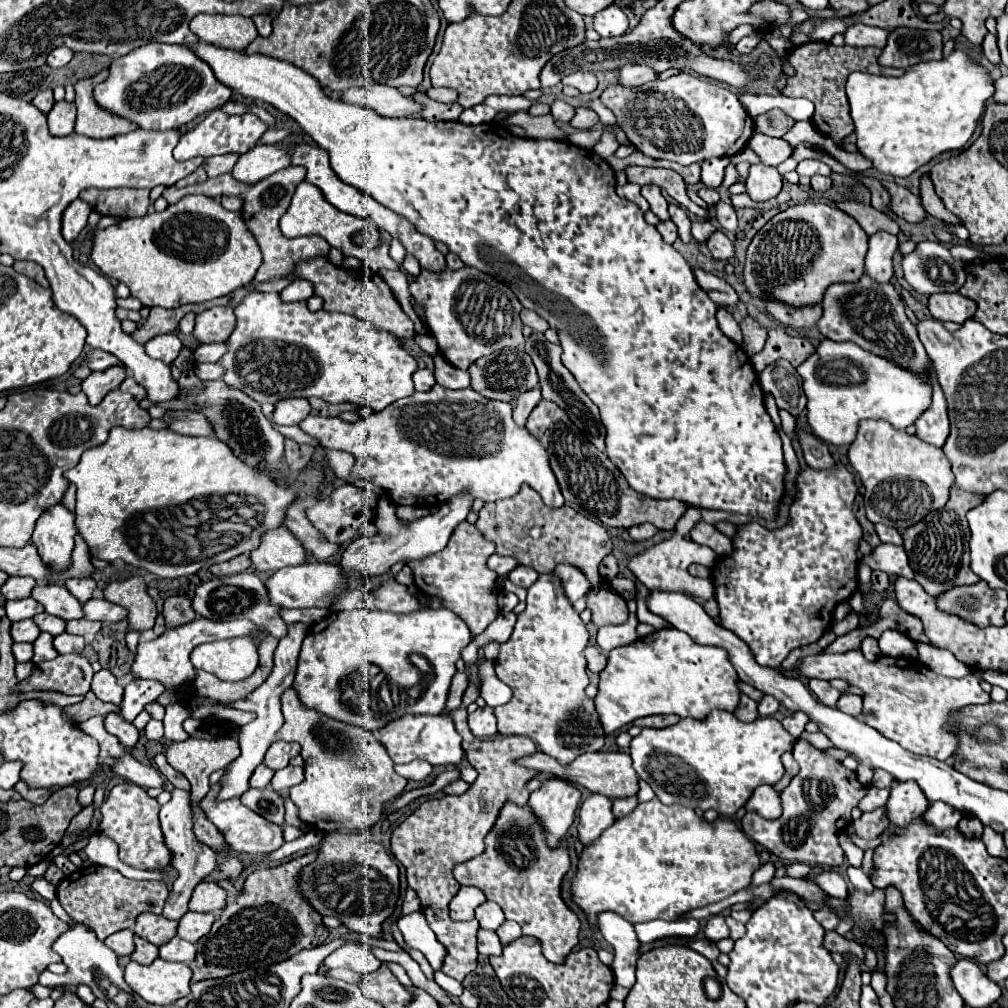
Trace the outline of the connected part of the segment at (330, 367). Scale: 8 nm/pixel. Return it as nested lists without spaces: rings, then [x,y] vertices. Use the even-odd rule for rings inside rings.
[[[249,294],[237,308],[237,328],[229,336],[229,352],[219,360],[219,364],[227,370],[225,382],[233,388],[243,390],[255,402],[277,404],[285,398],[323,398],[329,404],[351,402],[357,406],[369,406],[373,412],[381,412],[389,404],[399,398],[407,398],[415,392],[413,388],[413,372],[417,370],[417,360],[401,346],[399,338],[385,332],[383,328],[359,320],[349,314],[335,312],[309,312],[305,302],[281,302],[279,294]]]

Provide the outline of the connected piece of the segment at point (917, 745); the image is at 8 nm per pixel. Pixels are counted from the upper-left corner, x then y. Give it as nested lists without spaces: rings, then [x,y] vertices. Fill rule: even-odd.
[[[861,652],[843,654],[819,654],[803,658],[799,666],[807,678],[841,678],[865,692],[861,720],[871,728],[877,728],[883,736],[899,742],[903,748],[915,754],[947,760],[957,752],[959,746],[959,724],[951,720],[953,712],[969,704],[987,704],[991,696],[981,688],[977,676],[967,674],[965,678],[937,676],[929,668],[907,658],[881,656],[875,662],[867,662]]]

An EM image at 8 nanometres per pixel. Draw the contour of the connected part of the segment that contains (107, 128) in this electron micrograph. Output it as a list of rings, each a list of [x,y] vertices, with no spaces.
[[[99,72],[99,76],[93,76],[91,80],[79,80],[75,84],[75,106],[77,106],[77,124],[75,132],[89,136],[89,138],[113,138],[117,134],[127,134],[131,130],[137,130],[137,124],[121,118],[105,108],[101,108],[95,98],[93,90],[95,84],[101,84],[107,80],[107,72]]]

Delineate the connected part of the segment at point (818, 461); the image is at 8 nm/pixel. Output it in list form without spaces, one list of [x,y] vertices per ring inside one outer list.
[[[799,424],[795,426],[795,434],[797,434],[797,440],[799,440],[799,444],[801,444],[803,458],[805,458],[807,466],[811,466],[811,468],[815,468],[815,470],[823,470],[823,468],[835,466],[835,460],[831,458],[827,444],[823,444],[823,442],[821,442],[817,436],[813,436],[811,432],[805,432]]]

